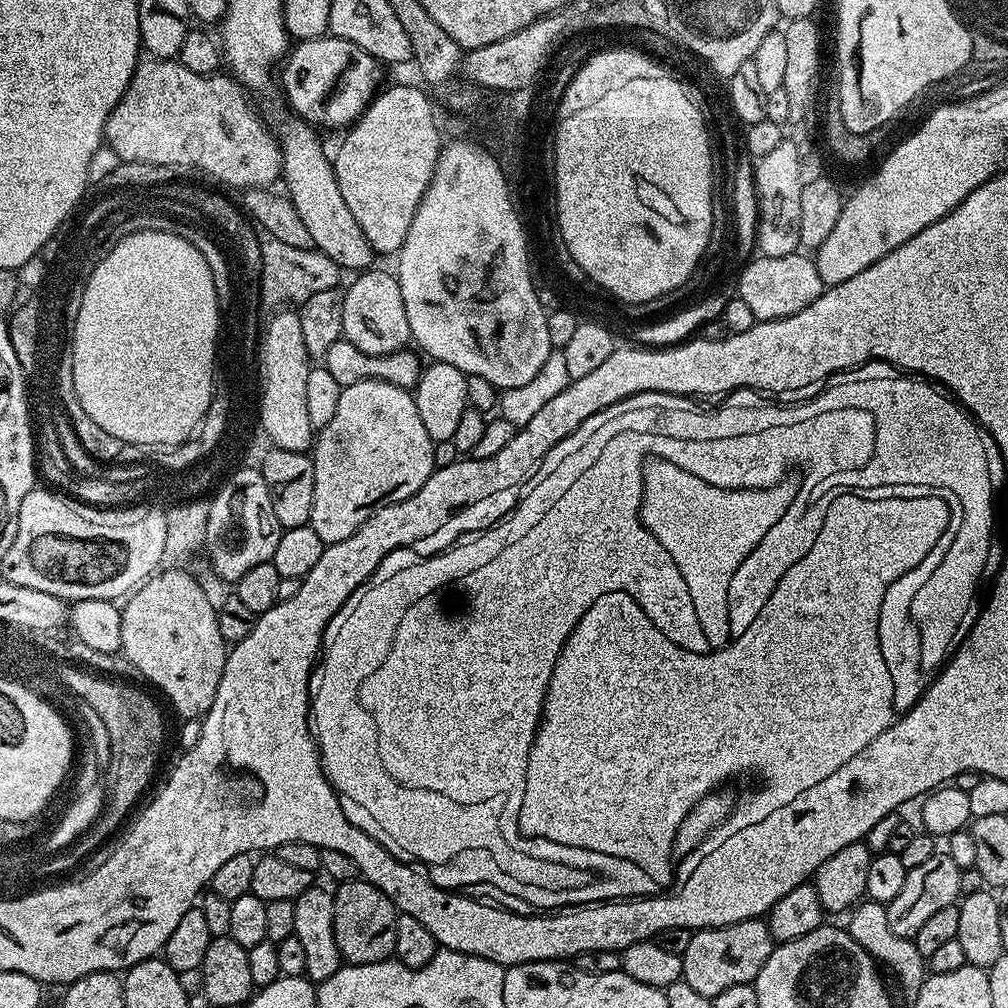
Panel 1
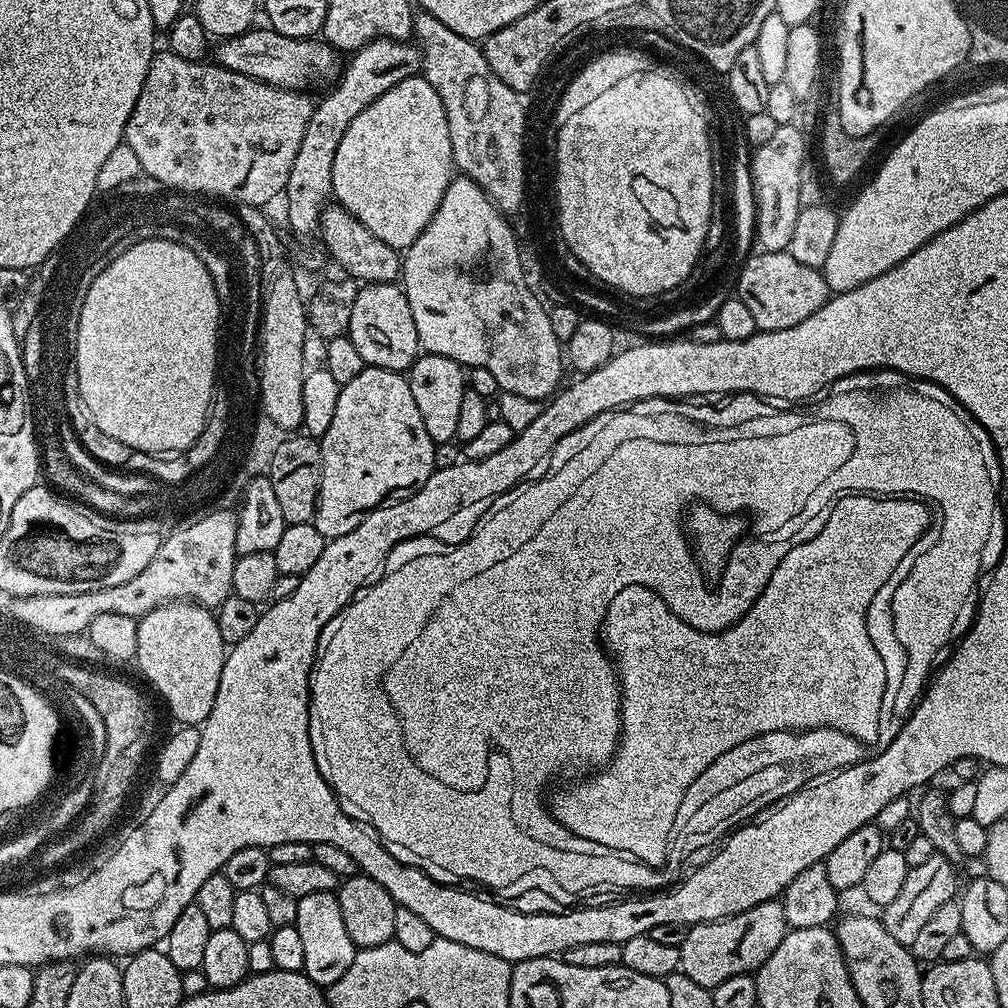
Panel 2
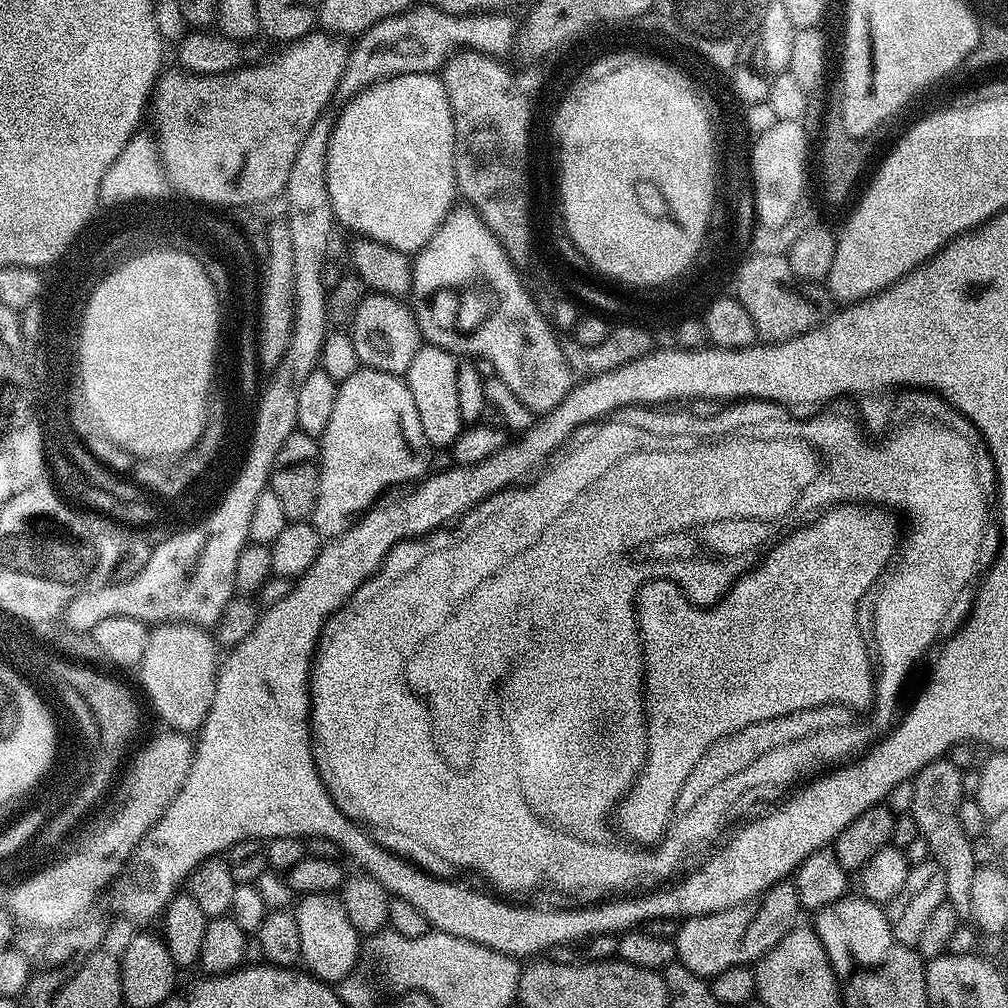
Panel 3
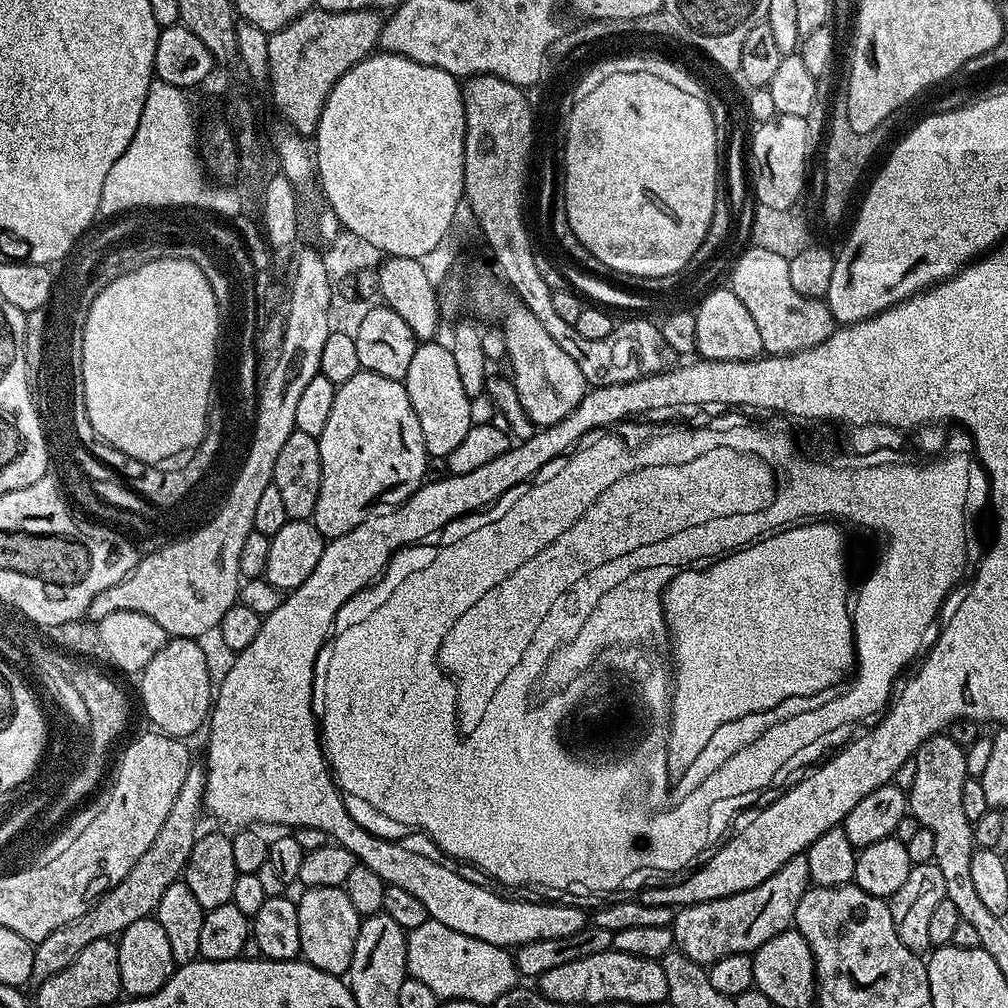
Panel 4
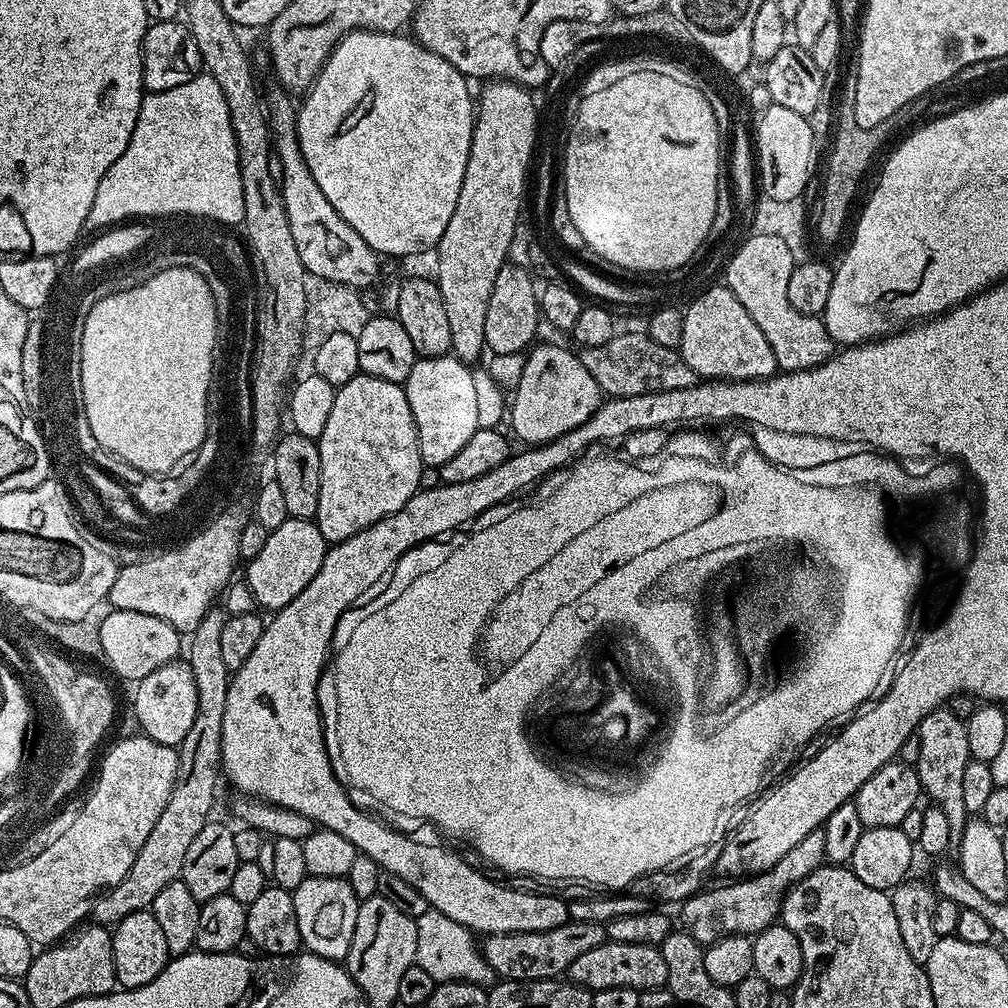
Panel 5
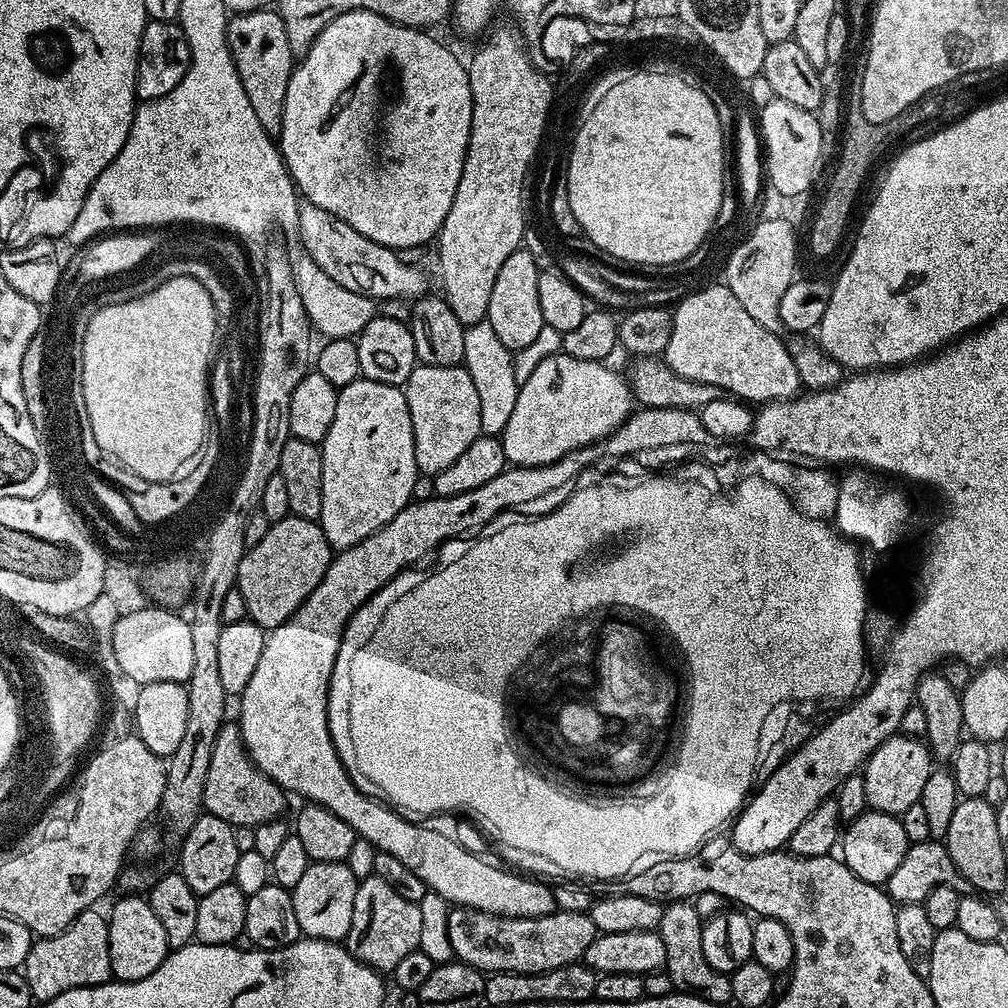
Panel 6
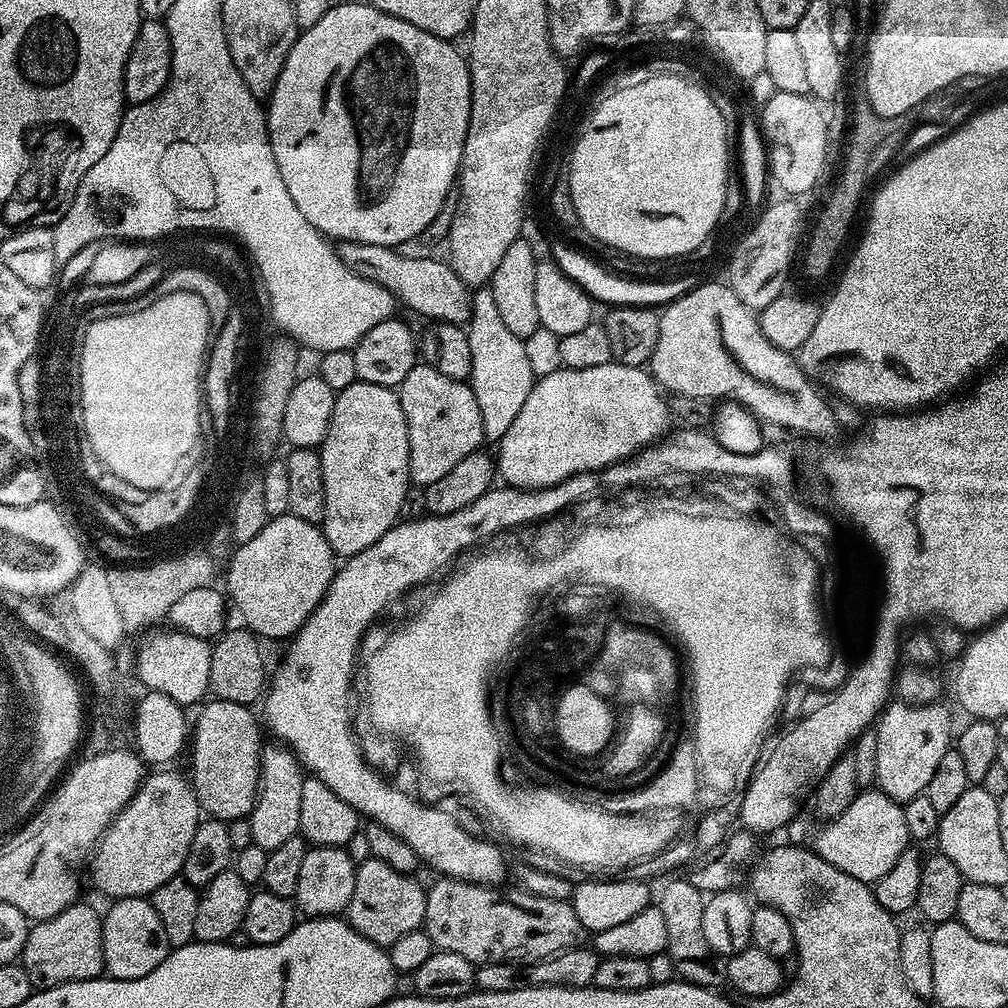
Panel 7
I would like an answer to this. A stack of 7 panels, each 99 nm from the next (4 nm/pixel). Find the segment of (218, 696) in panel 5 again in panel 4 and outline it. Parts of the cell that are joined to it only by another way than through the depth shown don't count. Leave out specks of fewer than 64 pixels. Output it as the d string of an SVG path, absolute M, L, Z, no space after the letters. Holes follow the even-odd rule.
M193 762L190 770L186 770L186 778L182 782L182 790L178 790L178 798L174 798L174 806L170 806L170 814L166 814L166 822L162 830L158 830L158 838L150 842L150 850L138 858L134 870L118 882L118 886L111 888L109 892L104 893L82 918L74 918L74 922L66 922L66 926L58 926L54 934L46 934L34 947L34 970L32 971L32 980L39 982L46 978L54 978L90 942L107 940L109 938L119 937L121 932L139 920L147 920L155 913L158 902L162 902L162 894L166 894L166 889L175 880L181 879L186 862L190 858L190 850L194 850L196 838L201 831L200 812L204 808L204 787L208 781L208 773L205 765L200 762Z

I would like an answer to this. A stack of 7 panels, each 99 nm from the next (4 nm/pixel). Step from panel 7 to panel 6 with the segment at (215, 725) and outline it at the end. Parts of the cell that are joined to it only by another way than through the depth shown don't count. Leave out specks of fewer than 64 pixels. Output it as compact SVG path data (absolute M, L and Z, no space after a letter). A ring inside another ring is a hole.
M226 722L214 738L214 754L210 754L210 770L206 770L203 811L233 828L257 828L260 824L279 821L284 815L286 793L244 751L240 725Z

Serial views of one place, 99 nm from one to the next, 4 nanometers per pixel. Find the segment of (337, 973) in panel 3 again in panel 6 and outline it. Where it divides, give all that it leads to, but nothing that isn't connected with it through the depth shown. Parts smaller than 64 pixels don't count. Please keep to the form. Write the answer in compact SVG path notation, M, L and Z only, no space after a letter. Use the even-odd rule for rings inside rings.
M309 863L306 874L298 881L298 886L290 889L294 914L298 914L301 933L313 940L343 941L351 926L357 883L356 876L348 869L347 863Z

